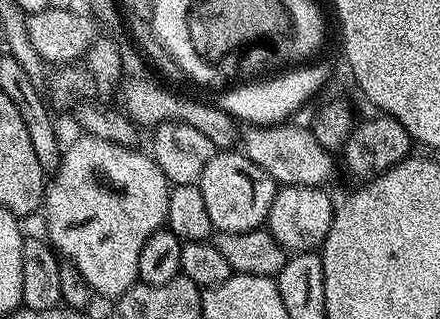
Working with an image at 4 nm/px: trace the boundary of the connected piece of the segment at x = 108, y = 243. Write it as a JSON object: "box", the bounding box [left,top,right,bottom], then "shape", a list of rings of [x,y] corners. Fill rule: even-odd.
{"box":[44,133,172,300],"shape":[[[83,133],[79,137],[63,149],[58,173],[49,179],[44,199],[45,233],[55,251],[80,268],[80,276],[84,276],[95,295],[117,300],[138,282],[140,252],[148,236],[163,229],[172,184],[149,153],[141,154],[140,149],[133,146],[122,146],[90,134]]]}

